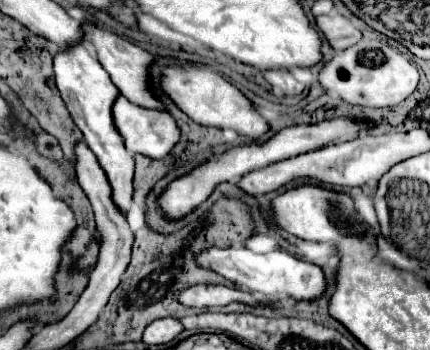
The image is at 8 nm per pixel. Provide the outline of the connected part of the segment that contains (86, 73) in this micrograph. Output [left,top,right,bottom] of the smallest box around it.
[53,42,135,214]

